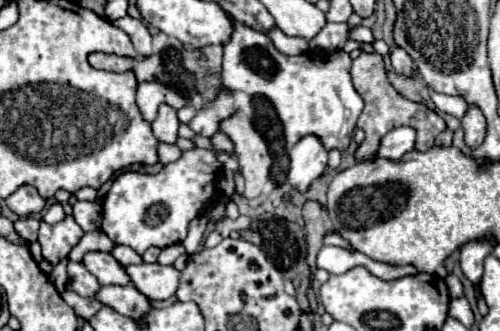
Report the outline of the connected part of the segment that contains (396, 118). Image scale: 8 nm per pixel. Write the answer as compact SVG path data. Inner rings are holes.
M360 51L360 57L354 59L352 63L352 81L354 81L354 87L356 91L362 95L364 99L364 111L358 119L358 127L366 133L366 139L364 143L358 147L356 151L356 157L358 159L372 159L376 157L378 153L378 141L392 129L396 127L402 127L402 125L410 125L416 129L418 137L416 137L416 149L418 151L428 151L430 147L434 147L434 139L440 131L446 129L446 123L444 119L428 109L426 105L422 103L414 103L414 101L408 101L404 99L388 81L386 77L386 69L384 69L384 61L382 61L382 55L378 53L366 53L366 51Z

